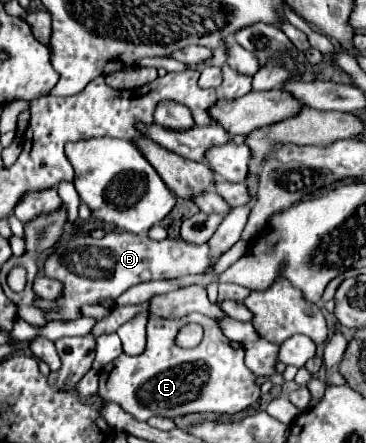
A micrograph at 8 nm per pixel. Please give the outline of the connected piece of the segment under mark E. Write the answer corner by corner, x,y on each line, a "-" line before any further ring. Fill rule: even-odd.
189,313
179,319
149,317
147,347
141,355
129,357
121,353
111,365
99,373
99,395
117,403
137,421
147,421
153,415
181,417
187,413
239,413
259,399
255,375
243,363
243,347
225,339
215,319
201,313
-
181,323
199,323
205,331
203,341
195,349
175,345
175,335

